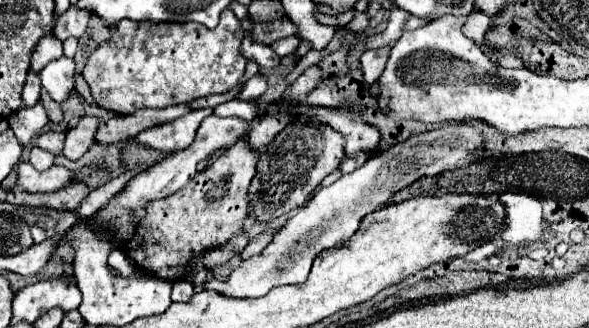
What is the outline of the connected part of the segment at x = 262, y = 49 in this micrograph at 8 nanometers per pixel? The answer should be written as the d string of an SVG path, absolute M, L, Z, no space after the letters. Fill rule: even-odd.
M242 21L242 29L244 29L244 39L242 40L242 55L246 59L256 61L260 65L260 69L274 69L280 65L280 57L274 53L270 46L262 43L256 43L250 31L254 24L251 21Z

